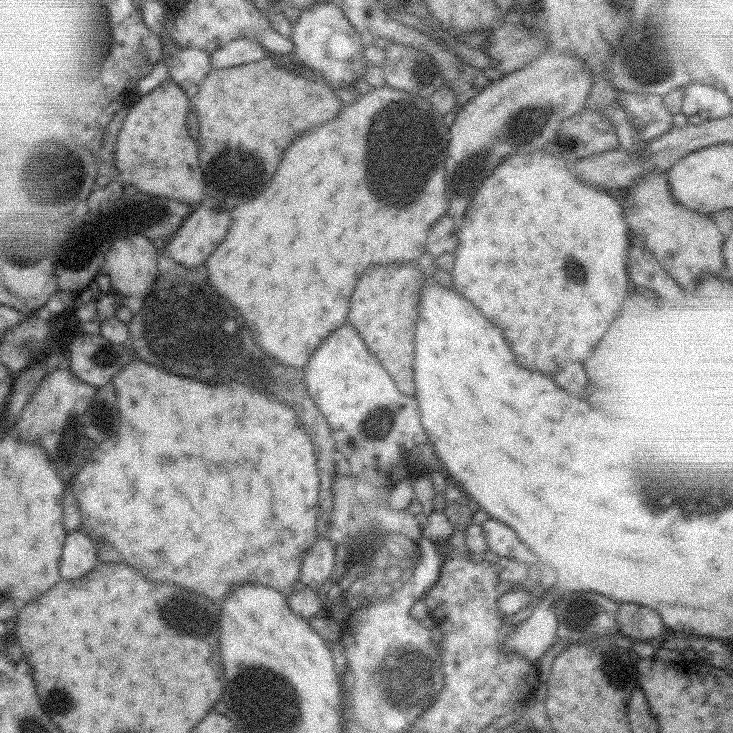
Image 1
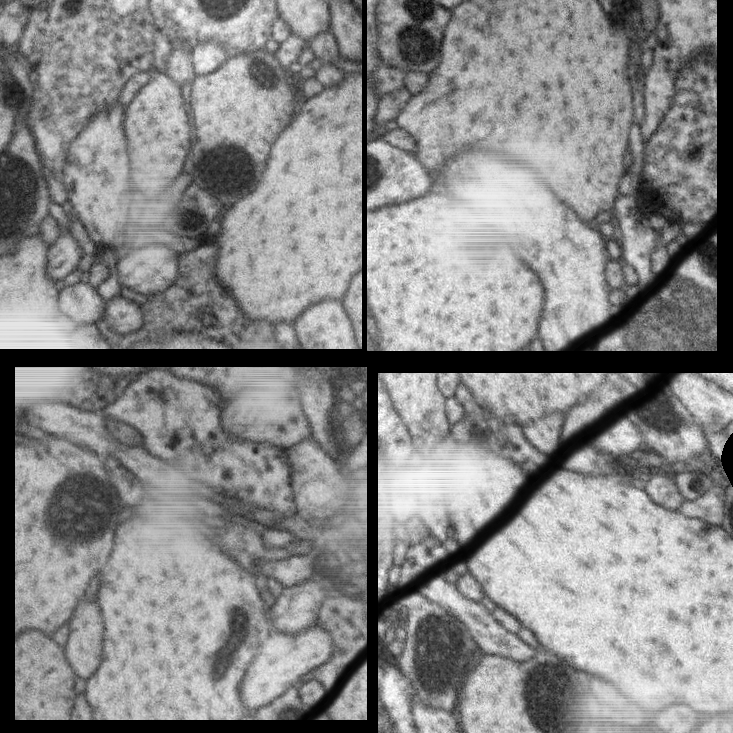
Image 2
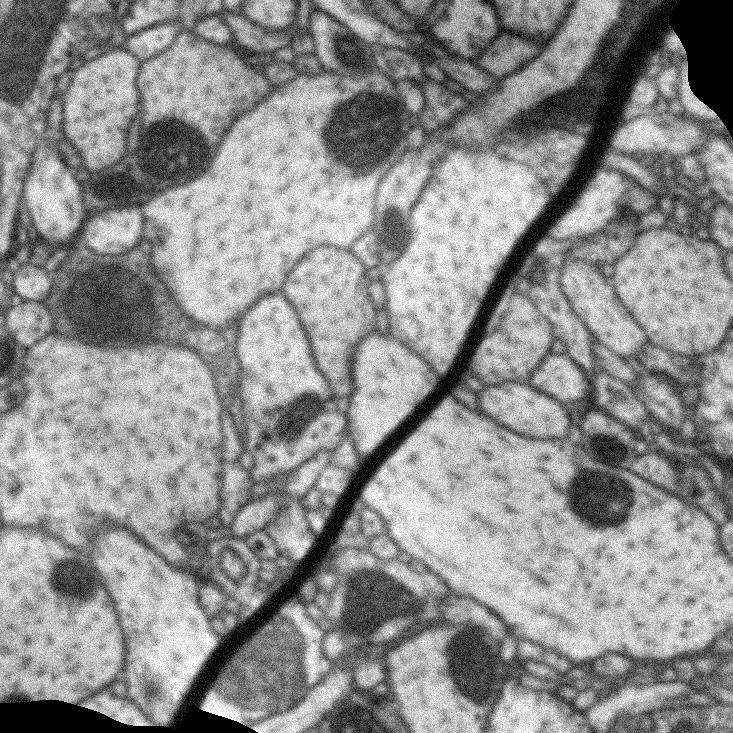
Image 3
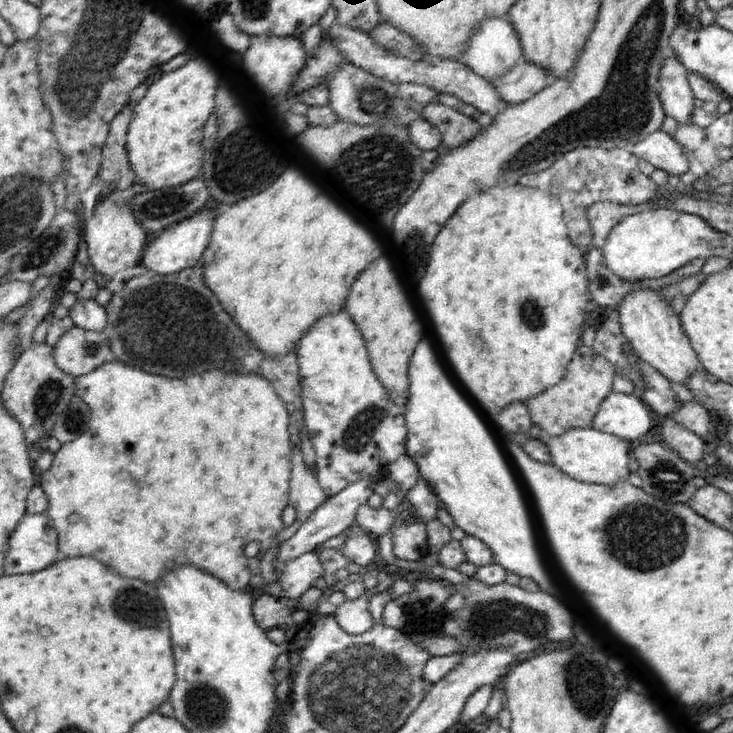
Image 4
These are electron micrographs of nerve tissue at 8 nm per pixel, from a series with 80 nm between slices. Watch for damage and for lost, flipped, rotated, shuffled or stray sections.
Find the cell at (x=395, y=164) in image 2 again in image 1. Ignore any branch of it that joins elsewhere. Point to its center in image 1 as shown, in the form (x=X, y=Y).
(x=79, y=558)

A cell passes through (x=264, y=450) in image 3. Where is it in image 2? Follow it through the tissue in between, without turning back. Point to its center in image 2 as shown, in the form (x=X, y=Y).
(x=692, y=23)

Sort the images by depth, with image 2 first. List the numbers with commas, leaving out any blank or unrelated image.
2, 3, 4, 1

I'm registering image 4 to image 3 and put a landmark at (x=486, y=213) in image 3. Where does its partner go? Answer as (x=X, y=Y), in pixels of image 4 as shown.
(x=504, y=238)

